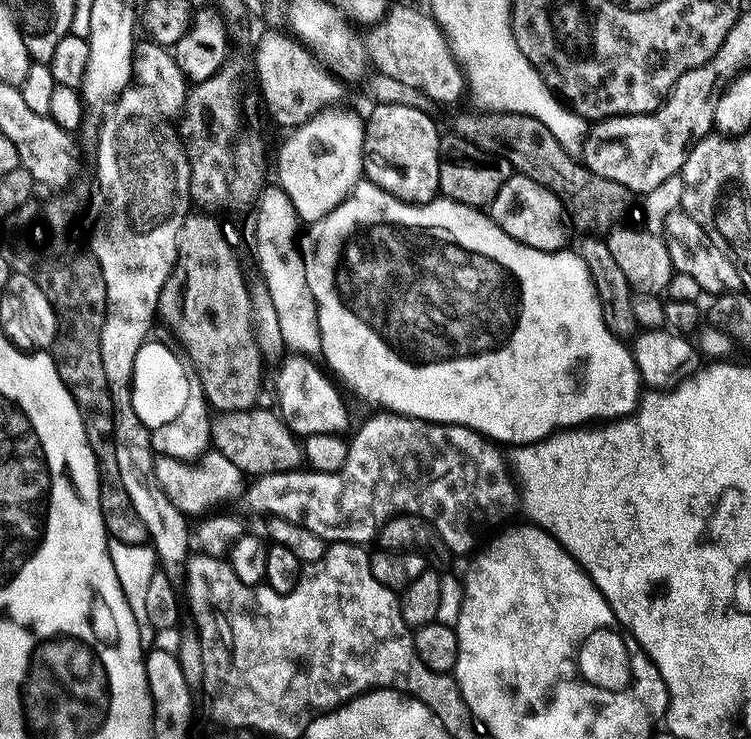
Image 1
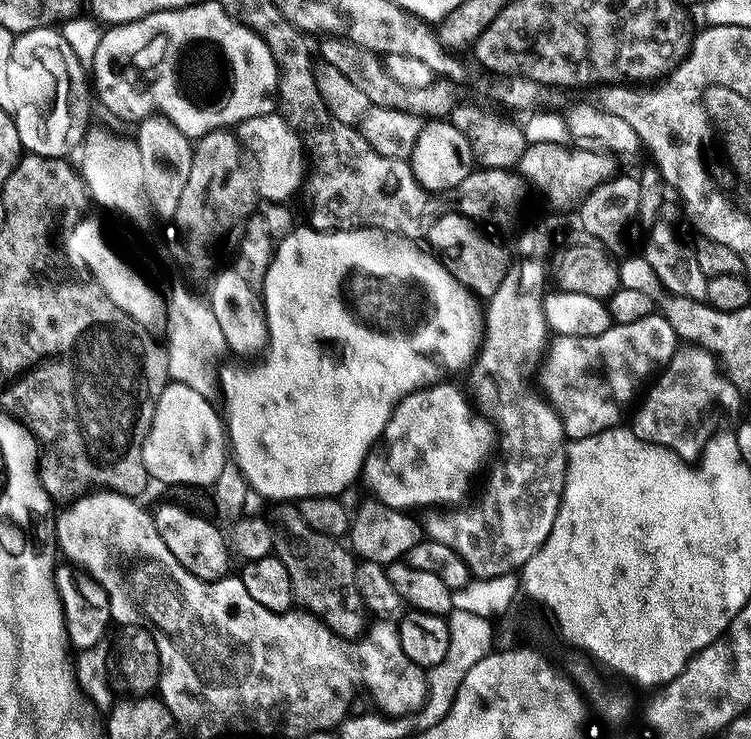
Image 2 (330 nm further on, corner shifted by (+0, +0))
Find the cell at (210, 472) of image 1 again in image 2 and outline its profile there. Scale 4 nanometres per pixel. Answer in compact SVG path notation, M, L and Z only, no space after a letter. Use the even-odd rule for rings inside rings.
M168 382L164 389L159 389L155 397L156 409L150 422L150 430L142 446L142 462L149 477L160 484L168 480L164 468L172 464L172 472L180 476L184 472L184 484L188 488L204 488L215 485L222 473L222 466L230 459L230 448L226 443L226 424L216 413L214 404L202 395L192 391L190 386Z

